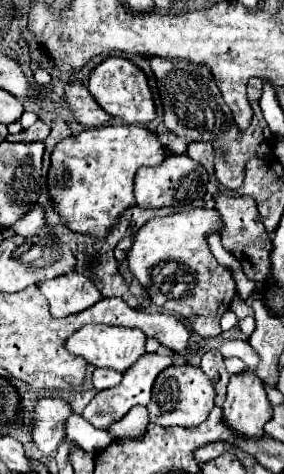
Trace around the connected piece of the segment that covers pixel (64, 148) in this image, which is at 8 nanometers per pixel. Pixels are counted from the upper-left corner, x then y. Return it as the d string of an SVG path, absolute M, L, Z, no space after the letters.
M94 127L56 143L48 169L48 195L62 225L74 233L104 239L134 203L134 175L140 167L156 167L164 161L166 149L144 127Z

